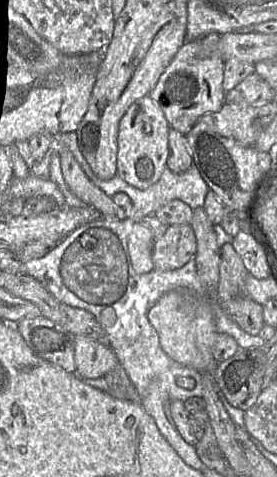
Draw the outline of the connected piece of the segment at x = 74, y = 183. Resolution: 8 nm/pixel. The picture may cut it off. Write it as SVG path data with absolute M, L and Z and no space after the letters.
M76 131L71 133L60 134L54 136L48 151L41 161L37 161L31 167L33 175L42 179L49 179L49 163L54 155L61 158L62 174L66 184L71 192L83 203L83 206L91 207L98 212L99 215L115 216L116 207L112 198L107 195L97 184L98 180L87 162L83 159L76 144Z

